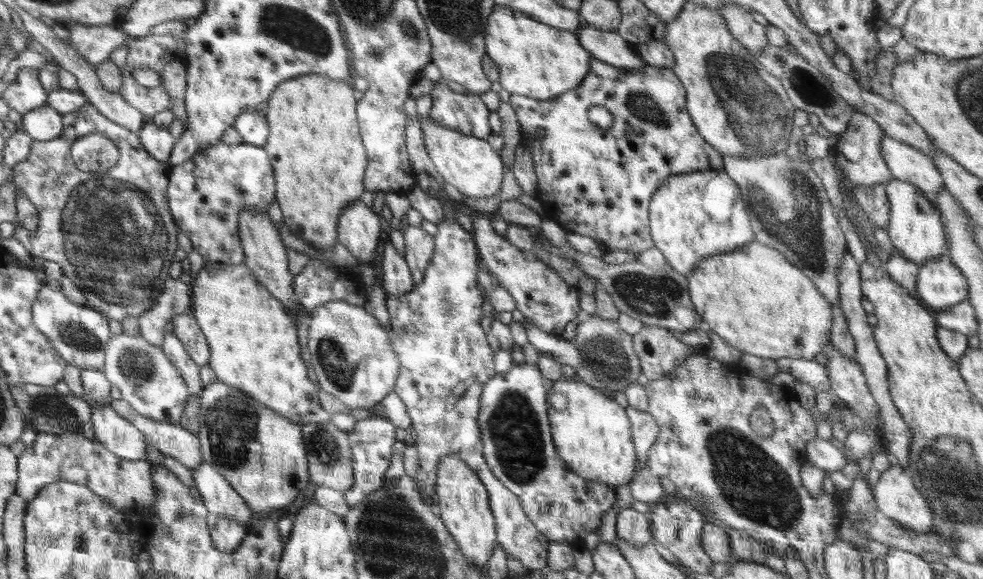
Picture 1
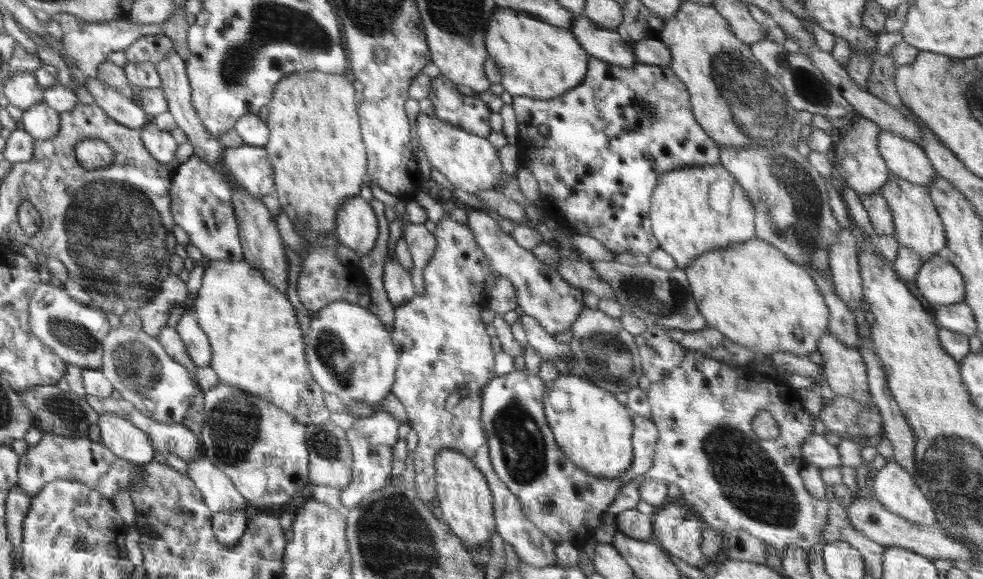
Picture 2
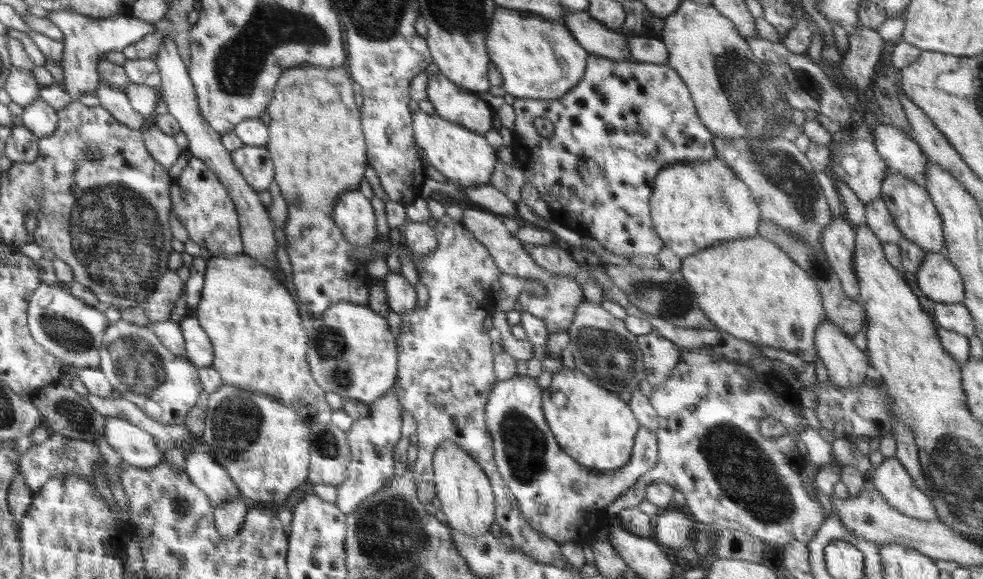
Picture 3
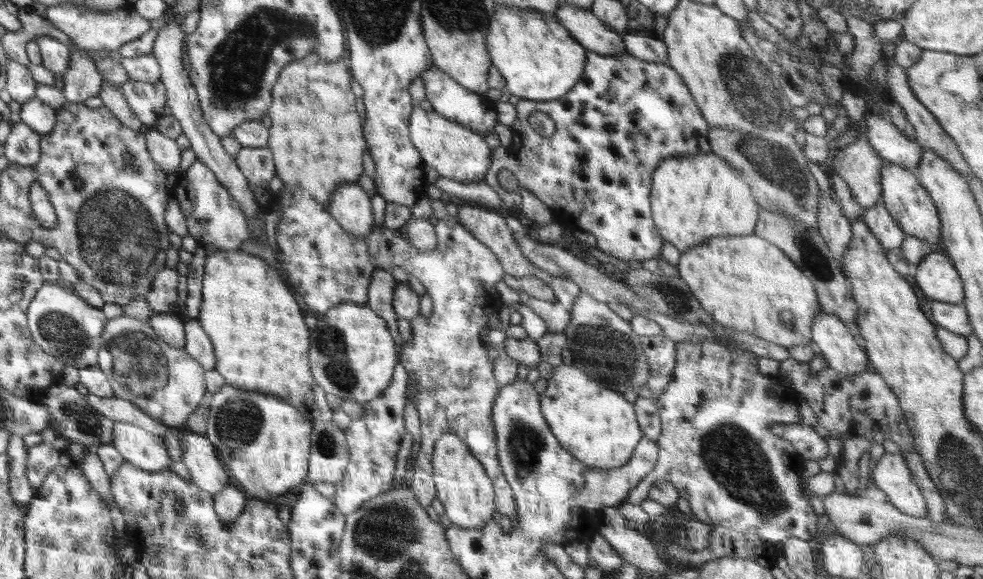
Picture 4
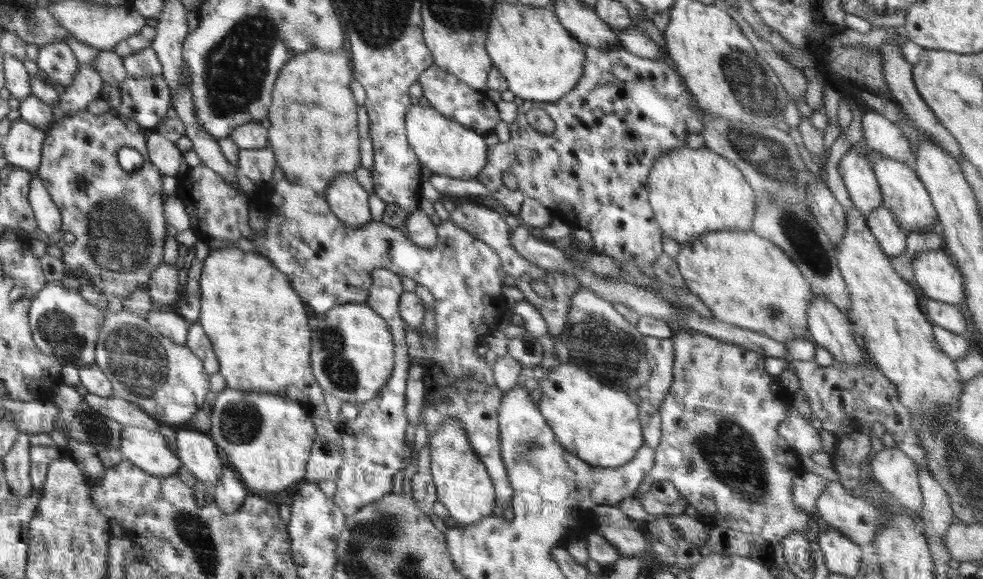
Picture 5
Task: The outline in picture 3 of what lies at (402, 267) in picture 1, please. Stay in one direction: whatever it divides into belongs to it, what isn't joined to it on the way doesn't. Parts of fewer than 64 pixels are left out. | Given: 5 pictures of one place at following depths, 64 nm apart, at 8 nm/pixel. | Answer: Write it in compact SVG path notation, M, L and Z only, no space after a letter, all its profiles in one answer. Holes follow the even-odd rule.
M389 270L384 287L388 295L388 306L394 312L404 314L410 312L417 304L415 288L404 278L403 274L397 274Z

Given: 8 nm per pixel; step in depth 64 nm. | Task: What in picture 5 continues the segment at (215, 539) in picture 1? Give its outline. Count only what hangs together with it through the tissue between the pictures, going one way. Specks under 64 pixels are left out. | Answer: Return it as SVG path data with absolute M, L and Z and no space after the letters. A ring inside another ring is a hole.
M223 460L222 475L216 483L216 495L212 498L220 511L224 513L235 513L242 507L244 500L248 497L247 488L242 477L232 469L232 466L225 464Z

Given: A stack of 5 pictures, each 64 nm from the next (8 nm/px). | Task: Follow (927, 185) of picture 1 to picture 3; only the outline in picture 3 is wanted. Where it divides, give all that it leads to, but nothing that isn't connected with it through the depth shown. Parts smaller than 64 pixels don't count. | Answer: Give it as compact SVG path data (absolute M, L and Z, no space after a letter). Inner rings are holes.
M880 122L872 125L872 136L878 155L887 167L921 182L927 158L914 139L899 128Z

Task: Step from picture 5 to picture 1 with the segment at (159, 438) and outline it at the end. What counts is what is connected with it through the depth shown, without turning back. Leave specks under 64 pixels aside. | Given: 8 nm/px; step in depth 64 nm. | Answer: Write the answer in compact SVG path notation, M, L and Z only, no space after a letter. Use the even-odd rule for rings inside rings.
M91 404L94 439L101 441L110 452L128 460L146 458L145 434L109 405Z

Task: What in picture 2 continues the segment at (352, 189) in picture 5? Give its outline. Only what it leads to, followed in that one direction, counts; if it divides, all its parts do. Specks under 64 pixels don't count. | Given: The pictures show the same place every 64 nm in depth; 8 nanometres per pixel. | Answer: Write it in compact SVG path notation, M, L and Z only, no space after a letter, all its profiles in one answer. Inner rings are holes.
M359 194L348 197L335 218L338 242L356 251L359 257L370 253L383 240L374 209Z

